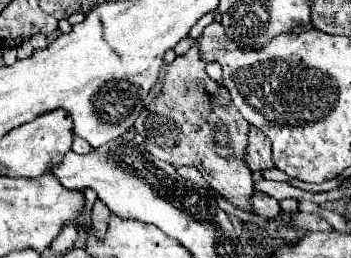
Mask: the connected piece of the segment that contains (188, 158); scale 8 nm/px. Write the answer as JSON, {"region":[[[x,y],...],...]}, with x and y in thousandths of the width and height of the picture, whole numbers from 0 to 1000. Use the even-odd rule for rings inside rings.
{"region":[[[558,171],[524,217],[507,217],[490,248],[479,248],[450,372],[422,403],[422,419],[399,434],[382,473],[382,504],[410,535],[410,566],[433,605],[490,636],[496,651],[564,651],[581,698],[610,729],[610,744],[644,767],[667,806],[724,822],[712,775],[724,752],[718,659],[701,636],[712,473],[684,450],[684,434],[655,388],[650,349],[598,310],[581,264],[587,248],[570,240],[570,217],[558,209]],[[581,442],[604,442],[615,473],[650,473],[650,504],[661,504],[667,574],[661,628],[638,628],[638,612],[615,612],[615,597],[604,597],[604,566],[593,566],[593,519],[604,519],[604,488],[581,473]]]}

